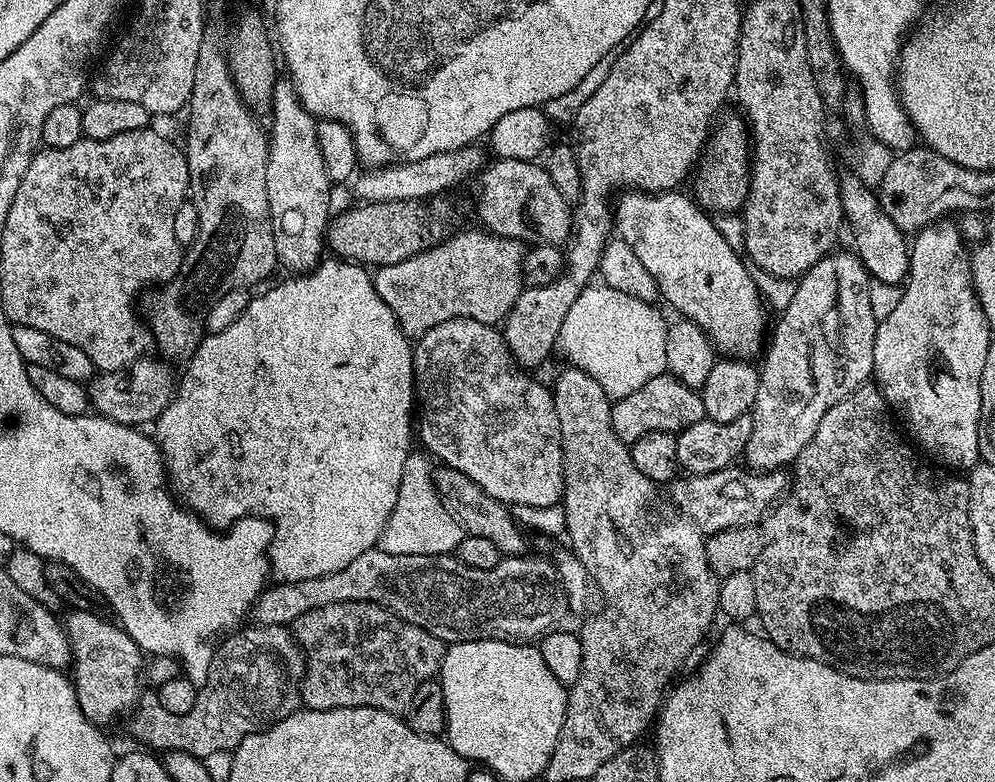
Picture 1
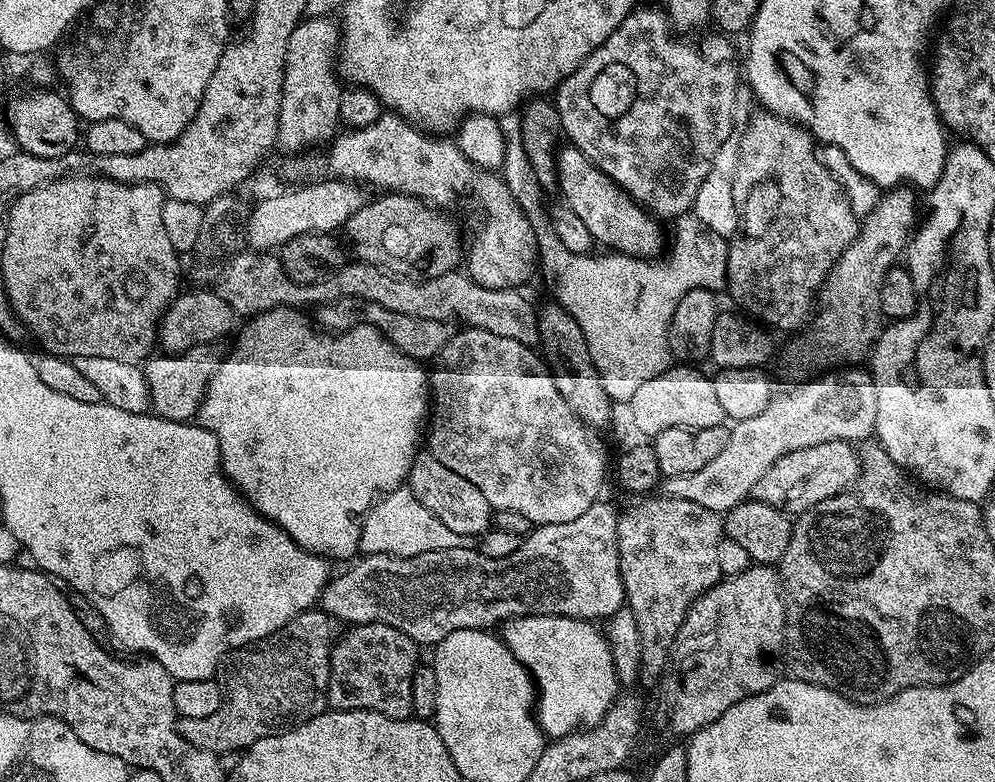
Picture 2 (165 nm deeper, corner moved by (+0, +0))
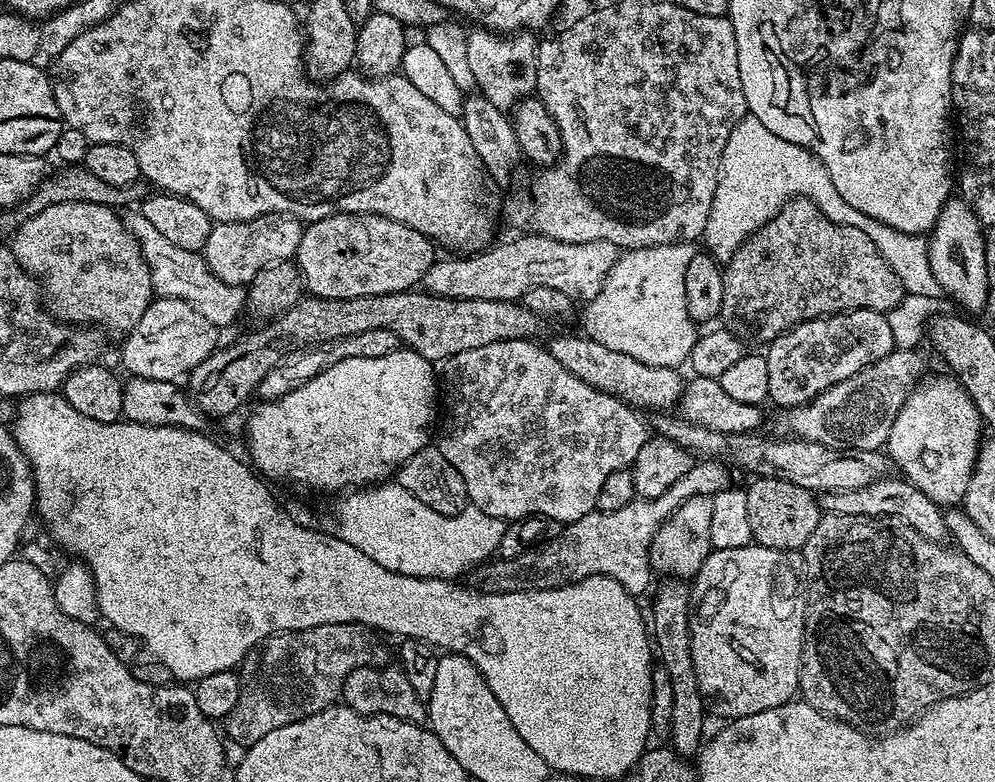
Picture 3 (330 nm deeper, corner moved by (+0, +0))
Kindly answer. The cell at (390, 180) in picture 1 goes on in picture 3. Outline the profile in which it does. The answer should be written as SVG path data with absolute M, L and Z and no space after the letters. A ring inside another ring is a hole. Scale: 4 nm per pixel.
M281 212L242 222L216 222L210 230L210 238L206 238L202 255L210 270L222 282L247 286L254 278L254 274L258 274L258 270L274 262L292 260L304 230L305 225L297 217L287 216Z

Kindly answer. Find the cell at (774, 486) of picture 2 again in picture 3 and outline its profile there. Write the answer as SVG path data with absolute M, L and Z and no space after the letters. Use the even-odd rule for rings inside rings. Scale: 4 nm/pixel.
M885 475L883 480L875 480L858 490L845 492L825 492L819 497L820 507L825 513L846 514L847 516L891 516L910 525L927 540L944 542L949 539L948 527L944 521L945 509L935 504L922 490L918 490L909 480Z

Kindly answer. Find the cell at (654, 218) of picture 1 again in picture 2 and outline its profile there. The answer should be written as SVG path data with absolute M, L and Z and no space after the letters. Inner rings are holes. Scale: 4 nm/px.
M565 146L557 151L556 179L558 192L564 195L563 203L571 212L578 214L578 218L582 218L586 230L590 230L597 245L605 244L605 249L633 256L656 254L652 252L665 247L666 236L664 240L663 234L660 233L661 221L648 209L637 204L601 168L594 166L594 162L590 162L590 158L582 154L582 150Z

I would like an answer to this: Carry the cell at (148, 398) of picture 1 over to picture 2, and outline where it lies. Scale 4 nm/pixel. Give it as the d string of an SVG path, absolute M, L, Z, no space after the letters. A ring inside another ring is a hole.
M220 342L199 344L185 352L153 355L143 365L144 377L148 380L148 393L152 399L151 411L174 422L191 421L200 411L200 403L210 386L210 378L214 378L214 370L218 370L226 355L224 346Z

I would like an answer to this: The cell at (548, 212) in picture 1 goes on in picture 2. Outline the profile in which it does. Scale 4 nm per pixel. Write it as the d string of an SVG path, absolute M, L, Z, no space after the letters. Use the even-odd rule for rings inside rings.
M400 192L380 194L377 200L369 199L342 226L342 232L348 235L352 248L356 251L355 259L366 264L376 264L397 272L400 276L411 276L413 280L438 278L438 274L455 272L462 264L462 240L456 224L447 211L433 205L425 204L423 200L413 196L403 196Z

